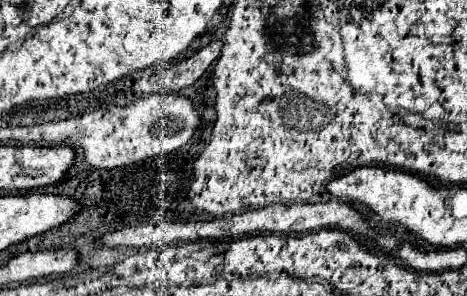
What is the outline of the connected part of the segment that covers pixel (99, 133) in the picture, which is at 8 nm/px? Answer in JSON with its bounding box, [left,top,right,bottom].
[48,95,200,169]

